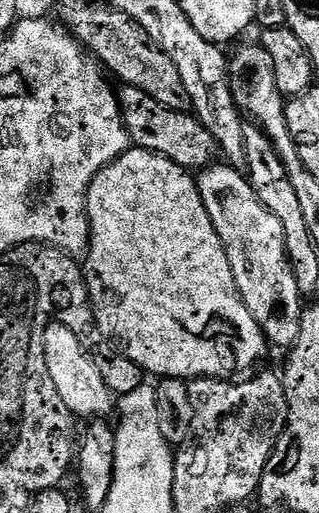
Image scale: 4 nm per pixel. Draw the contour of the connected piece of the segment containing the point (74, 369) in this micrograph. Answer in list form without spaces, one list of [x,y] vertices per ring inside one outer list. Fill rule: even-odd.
[[[60,321],[49,322],[46,334],[43,335],[46,367],[49,368],[50,377],[58,390],[58,395],[61,396],[73,416],[104,419],[110,416],[108,414],[111,412],[112,414],[115,412],[116,399],[95,360],[91,356],[86,356],[81,341],[83,340],[79,334],[71,331]]]

